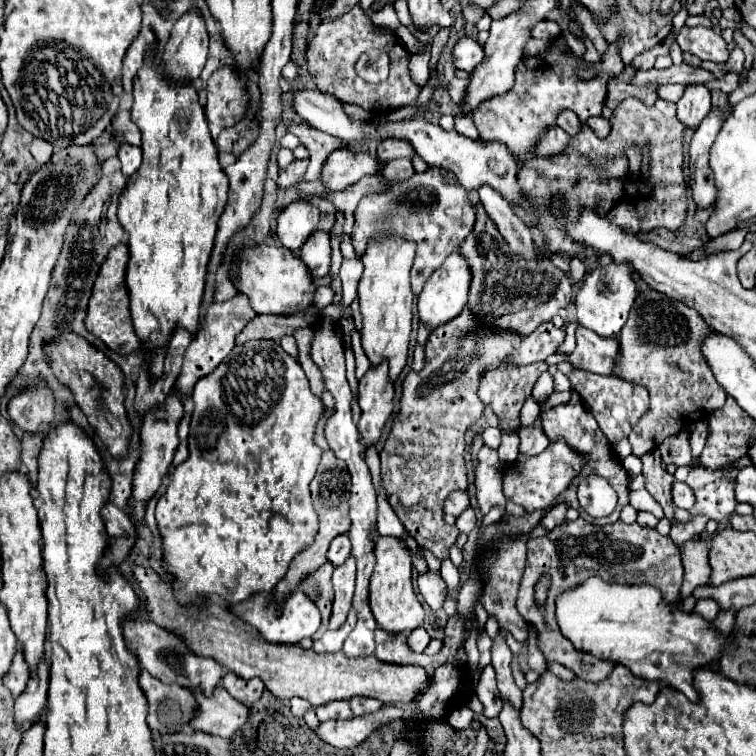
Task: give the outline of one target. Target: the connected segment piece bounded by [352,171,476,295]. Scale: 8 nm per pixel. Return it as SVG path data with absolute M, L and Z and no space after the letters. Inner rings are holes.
M450 171L444 173L446 175L414 175L386 193L364 195L354 211L356 221L352 231L352 245L358 255L364 255L366 243L378 233L400 233L402 237L414 239L418 243L416 259L412 265L414 295L422 291L428 277L446 261L446 257L458 251L462 239L468 235L468 231L472 231L476 219L466 189L458 183L456 175Z

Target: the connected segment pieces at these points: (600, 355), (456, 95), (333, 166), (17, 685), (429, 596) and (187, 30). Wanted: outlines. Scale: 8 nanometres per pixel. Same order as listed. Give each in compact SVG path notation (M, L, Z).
M578 327L576 349L568 357L578 369L586 369L600 375L614 375L616 361L620 357L618 339L604 339L598 333Z
M454 77L454 79L448 83L448 91L450 91L450 97L452 97L456 103L462 103L464 97L466 97L466 91L468 91L468 79L458 79L458 77Z
M336 149L322 165L322 183L330 191L344 191L356 183L362 175L378 171L378 161L368 153L352 153L348 149Z
M16 651L14 663L10 665L10 671L8 671L6 679L2 679L2 681L10 689L12 697L18 699L24 693L24 689L28 685L28 679L30 679L30 673L26 671L26 663L22 663L22 651Z
M424 573L418 575L418 589L424 601L430 605L432 611L438 611L446 599L446 585L440 577L440 573Z
M198 7L186 11L174 25L162 55L162 69L174 81L196 79L206 63L208 31Z

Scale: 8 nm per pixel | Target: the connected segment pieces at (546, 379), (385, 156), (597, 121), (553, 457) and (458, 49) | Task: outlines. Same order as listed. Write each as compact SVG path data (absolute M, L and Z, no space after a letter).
M546 373L546 375L542 375L542 377L538 379L532 395L534 395L538 401L544 401L552 391L554 391L554 379L552 379L552 375Z
M384 139L378 145L378 159L380 161L394 161L394 159L402 159L414 157L414 147L410 145L408 139Z
M590 117L590 119L586 121L586 125L588 125L598 137L602 137L602 139L606 139L606 137L610 135L610 121L606 121L604 117Z
M564 439L552 441L538 455L520 453L518 459L514 463L510 463L510 467L502 475L504 495L506 495L508 501L514 501L514 503L522 505L528 513L552 507L556 497L562 495L570 487L570 483L576 475L580 475L580 471L584 467L584 461L586 461L586 455L574 451Z
M468 35L460 37L454 45L454 65L456 69L462 69L466 73L472 73L476 65L480 65L484 59L484 49Z

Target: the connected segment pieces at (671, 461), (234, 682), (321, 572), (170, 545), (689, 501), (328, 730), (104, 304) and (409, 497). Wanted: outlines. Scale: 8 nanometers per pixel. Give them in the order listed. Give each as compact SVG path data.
M682 431L670 439L664 439L664 443L658 447L658 451L662 453L662 459L666 465L688 465L692 461L692 453L690 453L690 445L688 445L688 433Z
M226 673L222 679L222 687L240 703L244 705L252 705L260 699L262 691L264 691L264 683L260 679L242 679L234 673Z
M328 561L320 569L312 571L310 575L306 575L300 581L300 585L298 585L316 603L316 607L322 613L322 625L320 625L318 633L314 635L314 639L318 639L326 631L326 627L328 627L328 619L330 619L330 611L332 611L332 601L334 601L332 571L334 571L334 565L330 565L330 561Z
M272 339L248 341L244 345L236 345L230 351L230 355L212 373L208 373L196 383L192 399L194 399L194 411L192 411L190 437L188 437L190 455L184 463L180 463L174 469L170 485L156 505L156 521L164 539L164 561L166 561L166 569L170 569L176 575L174 587L178 587L180 603L194 603L194 601L200 601L202 597L212 597L212 595L218 595L226 603L240 603L242 599L248 599L248 595L252 593L272 591L276 583L286 575L292 557L298 551L302 551L302 547L310 545L314 539L314 533L318 529L318 515L314 511L312 497L310 497L310 481L314 479L316 467L322 459L322 449L316 445L314 433L316 433L318 421L326 413L326 407L322 399L310 391L310 383L298 359L288 355L282 349L280 341L272 341Z
M678 481L672 485L672 499L674 499L674 505L680 509L690 509L696 503L694 491L686 483L678 483Z
M382 706L377 712L352 717L346 721L324 721L316 733L338 749L358 747L374 729L387 725L390 721L400 719L402 710L394 706Z
M120 243L118 247L110 249L106 261L102 263L102 269L94 281L94 291L88 303L88 317L86 327L92 331L98 339L102 339L110 349L116 353L132 353L142 347L140 337L134 331L132 317L130 317L130 297L126 289L126 263L130 259L130 251L126 243Z
M466 307L458 319L436 327L430 331L426 341L426 361L422 371L408 371L402 383L402 397L400 397L400 411L392 421L390 435L380 451L382 461L382 483L388 493L388 503L392 505L394 513L400 517L404 527L410 535L426 547L434 557L440 561L448 559L450 547L456 543L458 529L454 525L446 525L442 515L442 505L452 491L464 491L468 487L466 479L466 463L464 463L464 431L482 415L484 405L478 399L478 375L490 367L490 363L498 363L498 359L514 359L514 363L534 363L544 361L548 355L556 353L556 349L564 343L564 329L556 329L552 323L542 323L538 331L528 335L526 339L514 339L514 335L490 335L490 331L478 331L470 309Z

